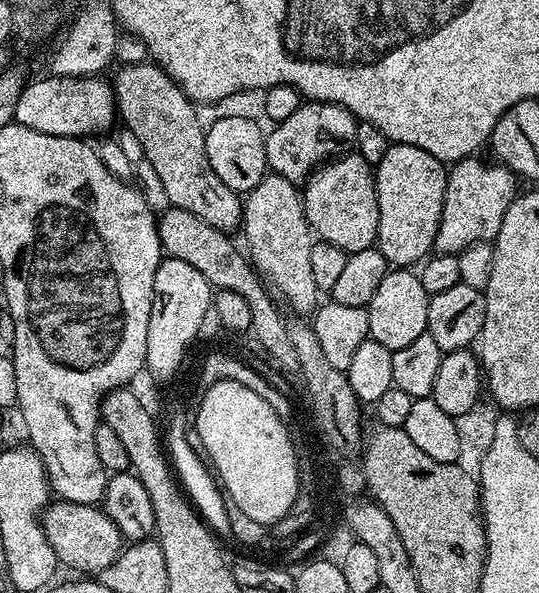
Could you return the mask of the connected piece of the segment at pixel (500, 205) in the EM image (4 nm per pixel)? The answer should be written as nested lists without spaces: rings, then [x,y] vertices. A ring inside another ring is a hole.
[[[480,158],[457,160],[448,168],[442,218],[434,245],[437,253],[455,256],[464,254],[471,244],[480,244],[483,240],[495,241],[502,218],[518,195],[518,180],[509,168],[499,162],[487,164],[476,159]]]

